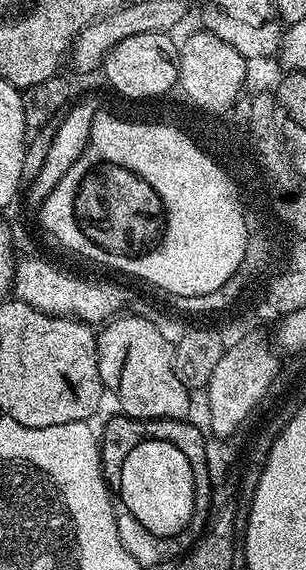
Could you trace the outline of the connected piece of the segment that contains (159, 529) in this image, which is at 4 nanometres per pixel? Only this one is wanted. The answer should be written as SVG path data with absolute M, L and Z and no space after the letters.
M149 439L136 445L136 449L124 457L124 465L120 469L120 485L116 491L122 494L125 514L136 518L140 525L144 525L156 537L179 535L192 517L192 465L188 465L188 457L184 457L184 453L180 453L180 449L168 441Z

